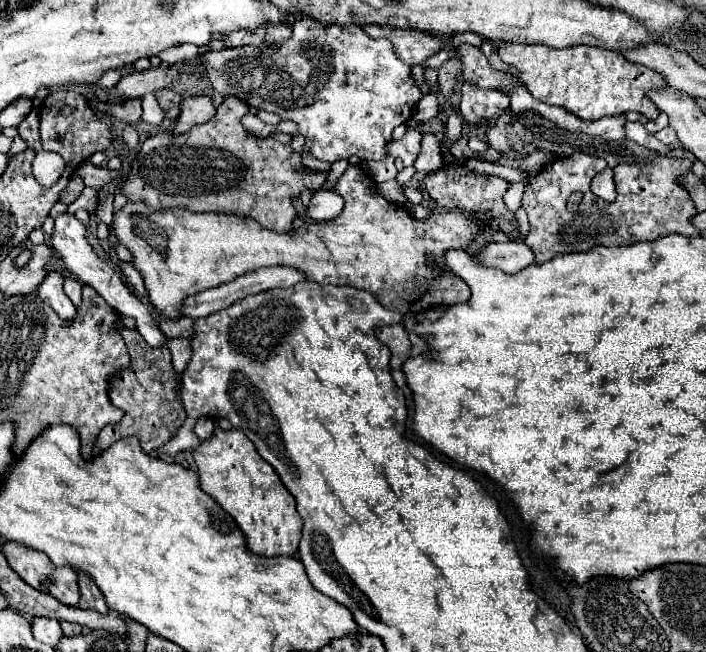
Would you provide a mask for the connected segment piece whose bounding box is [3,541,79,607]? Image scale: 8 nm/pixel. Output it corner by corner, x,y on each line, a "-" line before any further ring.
9,541
3,545
3,553
11,569
31,587
53,595
63,605
75,607
79,601
77,573
71,567
57,567
51,559
35,549
23,547
21,543

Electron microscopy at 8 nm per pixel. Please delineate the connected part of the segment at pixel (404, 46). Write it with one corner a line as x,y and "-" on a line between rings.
363,25
369,37
387,37
393,43
395,55
407,65
421,65
427,57
441,49
441,39
437,35
413,29
397,29
397,27
381,27
381,25

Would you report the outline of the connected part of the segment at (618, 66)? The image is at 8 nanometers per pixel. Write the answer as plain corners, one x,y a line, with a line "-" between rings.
503,43
497,53
501,61
519,69
521,83
527,85
527,91
535,99
547,105
563,107
583,121
597,121
605,115
623,115
629,111
641,113
651,121
655,121
655,117
659,115
659,109
649,101
645,93
649,89
663,89
663,77
643,65
629,63
615,51
587,45
551,49
545,45

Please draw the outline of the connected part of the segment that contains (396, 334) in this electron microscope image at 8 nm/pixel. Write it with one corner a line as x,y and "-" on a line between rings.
389,325
389,327
381,327
375,331
375,337
379,337
379,341
383,341
389,351
391,351
391,361
389,365
393,369
399,369
401,363
409,357
409,337
407,331
403,329
403,325

